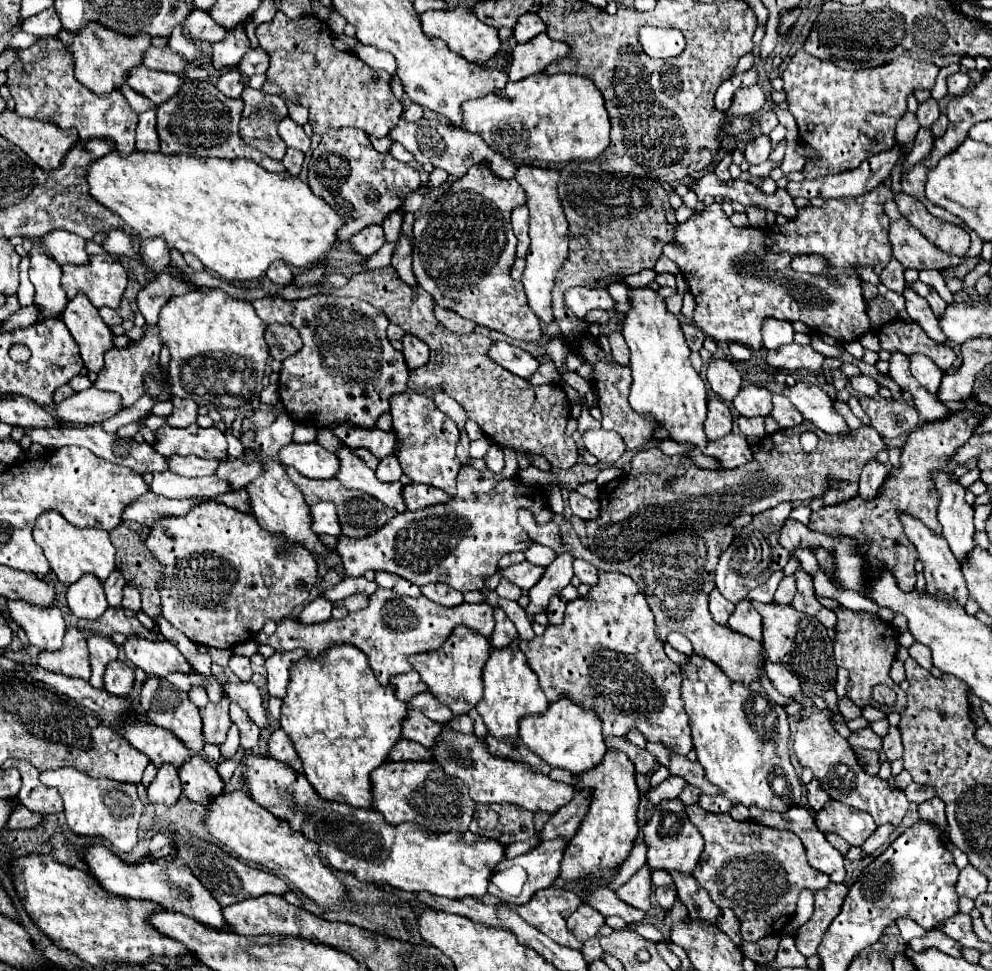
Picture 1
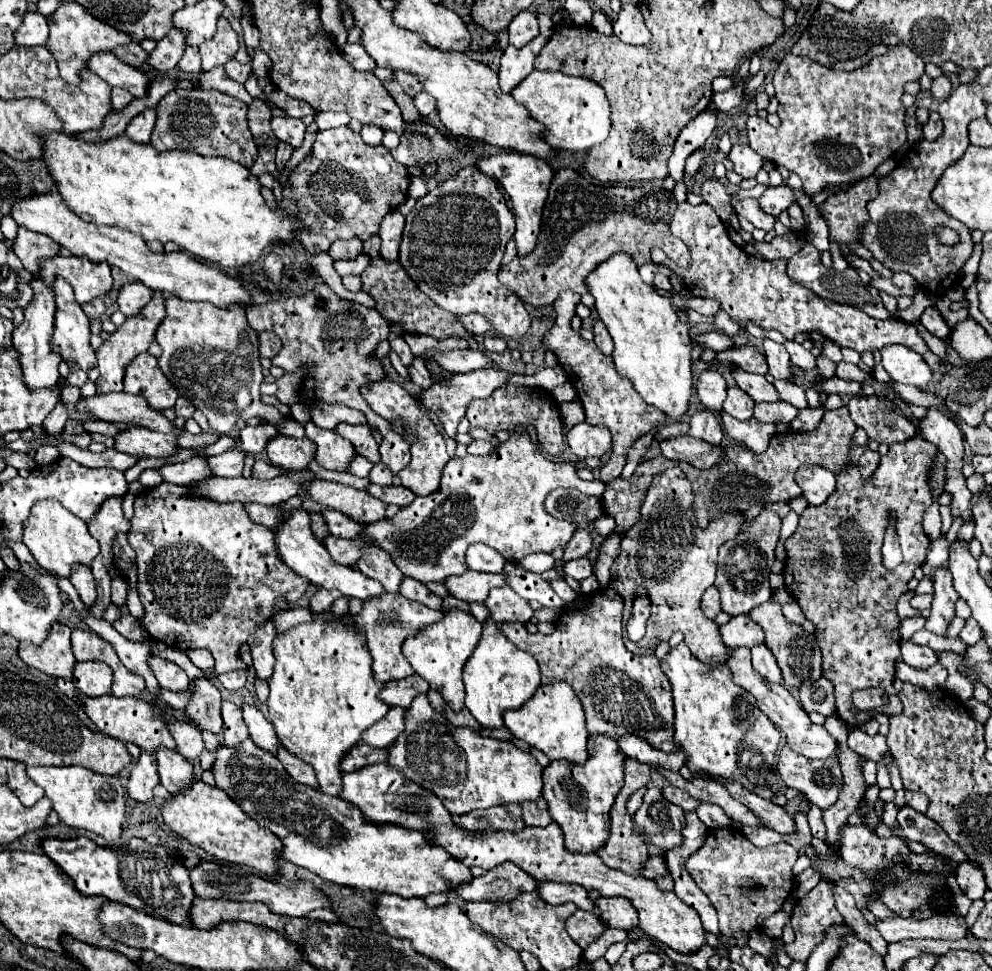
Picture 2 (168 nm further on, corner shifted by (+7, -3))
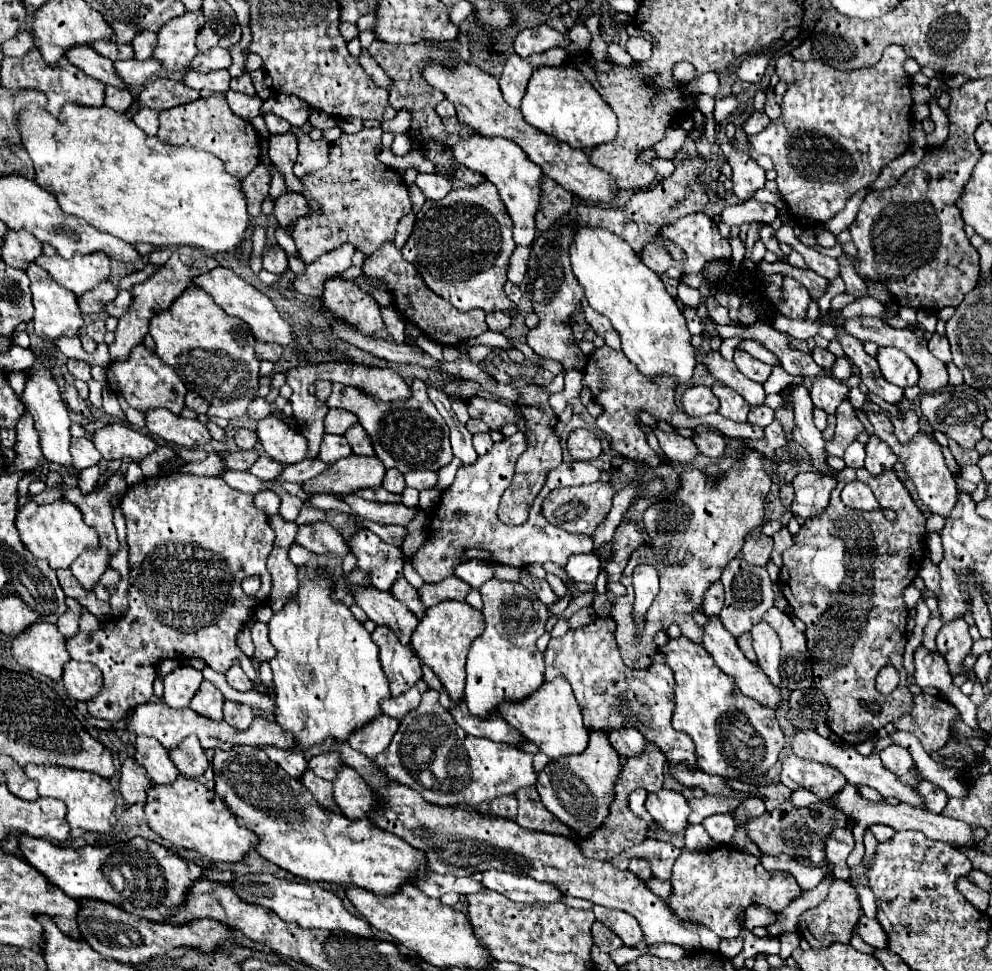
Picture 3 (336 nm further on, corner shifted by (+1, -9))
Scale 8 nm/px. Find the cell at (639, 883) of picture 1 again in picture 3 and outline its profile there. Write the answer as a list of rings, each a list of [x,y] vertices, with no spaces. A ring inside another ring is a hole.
[[[594,905],[593,912],[595,912],[595,918],[603,922],[609,930],[613,930],[623,940],[625,946],[635,946],[637,942],[643,940],[641,926],[633,916],[619,910],[609,910],[601,905]]]

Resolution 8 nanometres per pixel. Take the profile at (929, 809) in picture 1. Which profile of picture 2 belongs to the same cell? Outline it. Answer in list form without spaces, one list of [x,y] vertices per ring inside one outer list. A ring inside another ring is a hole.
[[[905,806],[899,810],[897,822],[899,822],[899,826],[893,828],[895,836],[919,842],[937,854],[945,854],[947,858],[951,858],[957,864],[969,862],[967,854],[963,854],[963,850],[955,842],[951,842],[951,838],[945,834],[945,830],[937,822],[927,818],[925,814]]]

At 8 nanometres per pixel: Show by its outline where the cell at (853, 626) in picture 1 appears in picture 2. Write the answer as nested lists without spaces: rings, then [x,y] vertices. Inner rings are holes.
[[[921,436],[891,444],[873,476],[863,482],[859,498],[853,498],[855,464],[847,466],[839,472],[837,486],[827,502],[805,508],[795,534],[785,540],[785,588],[795,596],[805,618],[815,624],[815,640],[823,654],[823,676],[831,680],[837,716],[849,728],[861,726],[865,718],[869,720],[877,712],[871,710],[869,716],[863,716],[851,702],[853,690],[881,686],[889,696],[889,704],[879,712],[889,716],[901,712],[901,702],[893,688],[895,664],[901,656],[901,620],[895,604],[907,592],[907,582],[913,578],[913,570],[925,562],[931,544],[921,528],[921,520],[933,502],[929,470],[935,454],[937,448]],[[889,510],[897,512],[897,536],[903,550],[903,562],[893,570],[881,564],[881,544]]]

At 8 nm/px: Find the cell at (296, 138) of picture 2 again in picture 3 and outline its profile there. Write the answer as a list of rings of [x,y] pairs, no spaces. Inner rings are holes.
[[[273,114],[265,116],[265,122],[267,122],[267,128],[269,128],[271,134],[285,134],[285,132],[291,130],[291,124],[287,120],[283,120],[279,116],[273,116]]]

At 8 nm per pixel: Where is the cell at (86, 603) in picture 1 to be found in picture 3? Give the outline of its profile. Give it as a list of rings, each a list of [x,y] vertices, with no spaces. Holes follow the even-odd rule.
[[[99,546],[97,552],[81,552],[81,556],[77,556],[77,560],[71,564],[71,572],[85,590],[93,592],[101,574],[107,570],[107,562],[109,554]]]

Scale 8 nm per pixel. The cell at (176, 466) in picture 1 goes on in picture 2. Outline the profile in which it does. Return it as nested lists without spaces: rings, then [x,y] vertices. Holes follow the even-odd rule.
[[[235,446],[235,448],[229,448],[227,452],[223,452],[219,456],[211,456],[207,460],[207,464],[209,464],[213,474],[235,478],[235,476],[241,476],[243,466],[245,466],[245,458],[247,458],[247,454]]]

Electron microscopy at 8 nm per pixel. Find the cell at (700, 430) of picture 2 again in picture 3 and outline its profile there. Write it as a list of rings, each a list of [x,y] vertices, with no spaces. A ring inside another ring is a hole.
[[[695,430],[693,442],[699,446],[699,452],[709,458],[719,458],[725,454],[725,438],[715,430]]]

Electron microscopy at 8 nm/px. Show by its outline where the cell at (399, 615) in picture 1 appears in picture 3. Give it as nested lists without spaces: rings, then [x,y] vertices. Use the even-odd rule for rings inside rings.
[[[377,626],[373,640],[379,646],[381,668],[389,680],[391,696],[407,692],[415,682],[421,680],[423,670],[413,650],[399,642],[399,636],[389,626]]]

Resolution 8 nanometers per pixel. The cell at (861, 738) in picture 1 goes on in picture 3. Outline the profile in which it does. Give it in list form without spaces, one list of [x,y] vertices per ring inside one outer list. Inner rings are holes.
[[[891,744],[891,746],[885,748],[885,750],[881,750],[879,758],[881,758],[883,766],[885,766],[887,770],[891,770],[893,774],[897,774],[899,778],[907,776],[909,768],[911,768],[911,764],[913,764],[911,754],[909,754],[905,748],[895,746],[895,744]]]

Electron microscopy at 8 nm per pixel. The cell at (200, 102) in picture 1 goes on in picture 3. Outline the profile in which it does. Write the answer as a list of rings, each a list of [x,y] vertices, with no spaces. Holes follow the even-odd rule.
[[[215,92],[209,98],[199,98],[189,104],[181,104],[175,108],[169,108],[159,114],[159,132],[157,138],[165,144],[173,146],[195,146],[201,148],[225,162],[225,170],[229,170],[237,178],[245,178],[253,172],[253,168],[259,162],[259,134],[251,126],[251,122],[243,120],[241,116],[233,114],[233,110],[227,104],[225,94]]]

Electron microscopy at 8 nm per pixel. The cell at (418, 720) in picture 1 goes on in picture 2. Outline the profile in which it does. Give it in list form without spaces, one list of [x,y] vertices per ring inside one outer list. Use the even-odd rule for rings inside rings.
[[[391,708],[381,718],[381,722],[375,722],[375,726],[371,726],[371,730],[367,730],[367,734],[363,734],[363,744],[387,748],[403,732],[403,728],[405,728],[403,718],[405,718],[405,710]]]

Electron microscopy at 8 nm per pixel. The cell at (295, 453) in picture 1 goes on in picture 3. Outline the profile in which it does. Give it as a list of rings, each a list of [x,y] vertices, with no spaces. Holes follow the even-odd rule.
[[[275,416],[257,422],[257,436],[267,456],[281,464],[295,464],[307,458],[307,440]]]

